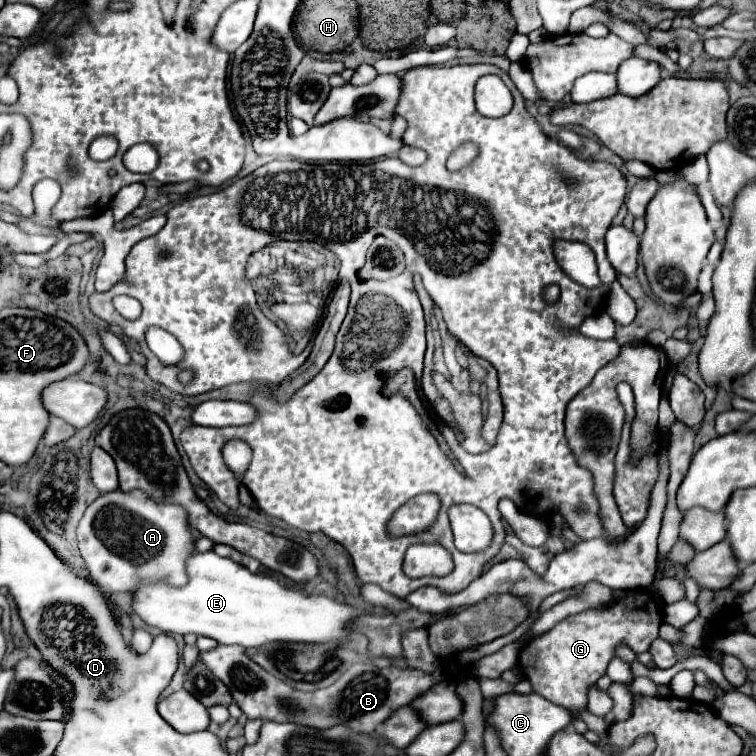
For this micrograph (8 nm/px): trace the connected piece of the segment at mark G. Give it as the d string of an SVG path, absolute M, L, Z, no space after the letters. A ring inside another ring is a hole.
M618 591L616 601L610 607L570 615L552 631L530 639L520 651L518 661L526 669L526 677L536 693L574 713L576 709L586 707L588 689L604 675L614 657L614 649L624 643L634 653L648 651L650 643L658 637L660 623L662 611L652 597L648 599L642 591ZM646 601L650 601L650 611L646 609Z

